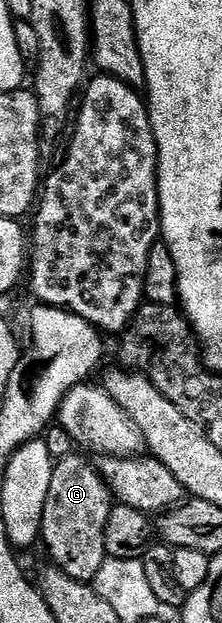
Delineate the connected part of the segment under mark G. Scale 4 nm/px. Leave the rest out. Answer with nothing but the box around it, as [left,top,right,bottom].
[41,454,111,582]

